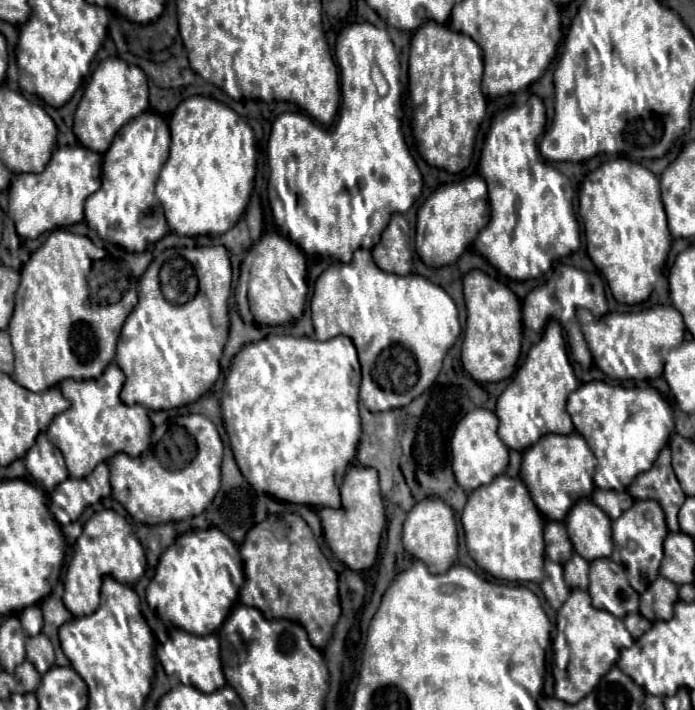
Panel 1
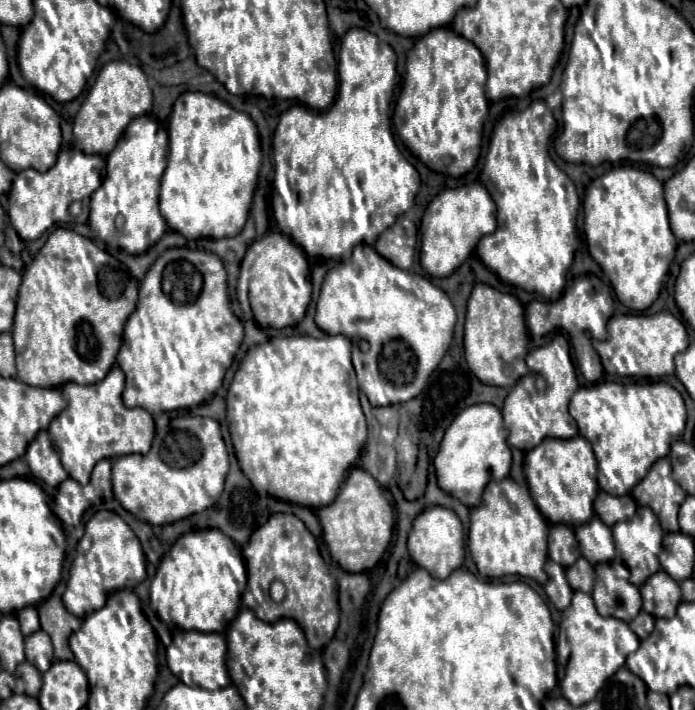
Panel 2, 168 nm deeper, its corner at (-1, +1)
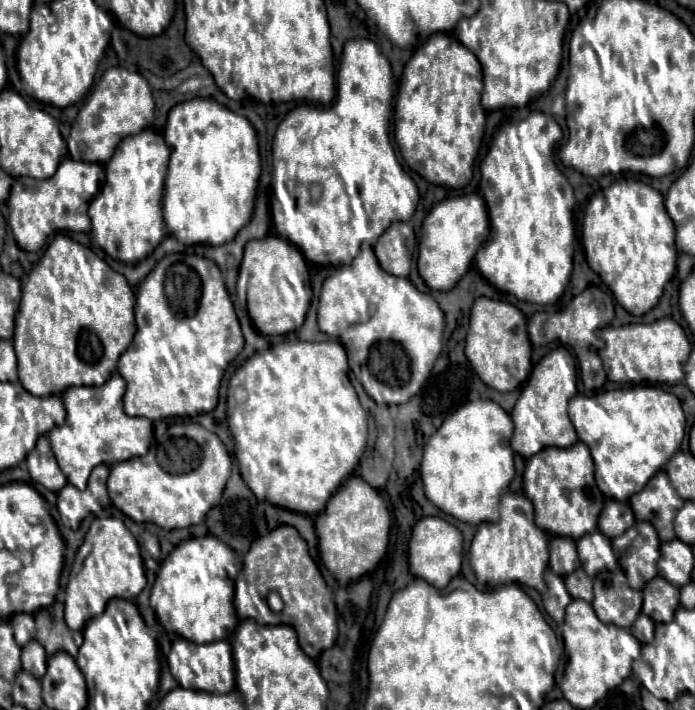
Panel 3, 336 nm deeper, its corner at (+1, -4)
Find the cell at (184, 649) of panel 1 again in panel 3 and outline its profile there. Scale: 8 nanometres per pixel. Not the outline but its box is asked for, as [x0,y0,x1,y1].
[168,639,236,693]

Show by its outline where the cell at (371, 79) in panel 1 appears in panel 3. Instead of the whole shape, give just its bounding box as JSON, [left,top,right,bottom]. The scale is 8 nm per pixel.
[271,39,418,265]

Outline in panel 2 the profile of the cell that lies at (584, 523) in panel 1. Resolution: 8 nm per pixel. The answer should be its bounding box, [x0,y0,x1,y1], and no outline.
[574,516,614,564]

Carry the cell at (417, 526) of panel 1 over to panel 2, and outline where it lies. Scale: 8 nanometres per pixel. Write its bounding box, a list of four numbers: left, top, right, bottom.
[408,506,464,580]

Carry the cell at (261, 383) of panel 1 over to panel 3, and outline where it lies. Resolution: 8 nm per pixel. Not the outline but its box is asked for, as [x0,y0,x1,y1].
[228,341,368,515]

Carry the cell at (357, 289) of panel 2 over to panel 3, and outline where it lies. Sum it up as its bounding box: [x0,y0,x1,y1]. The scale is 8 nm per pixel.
[318,247,444,405]

